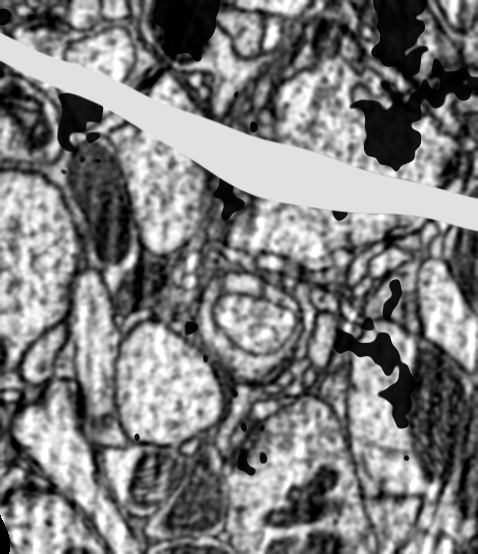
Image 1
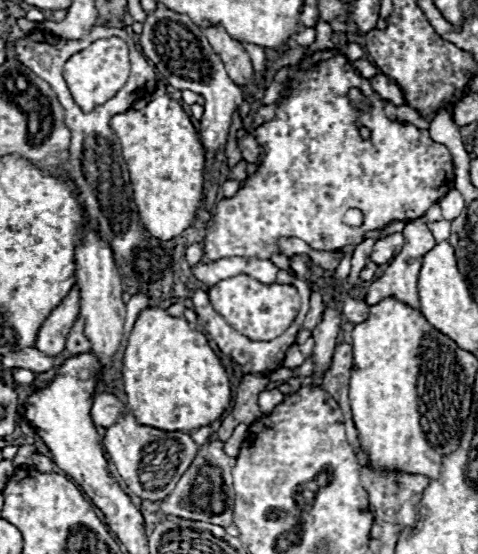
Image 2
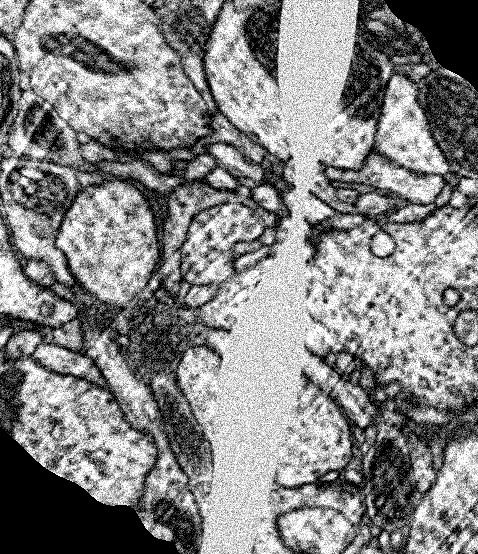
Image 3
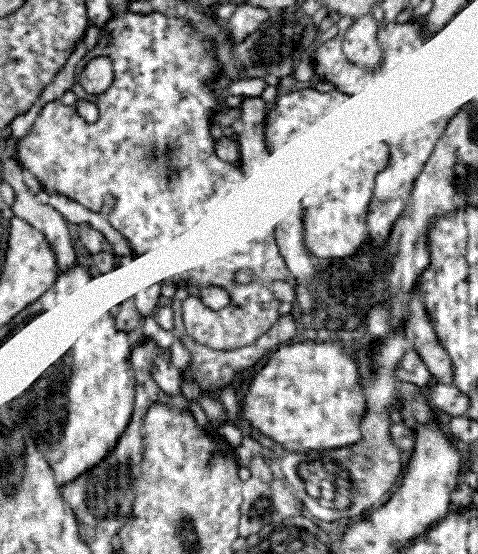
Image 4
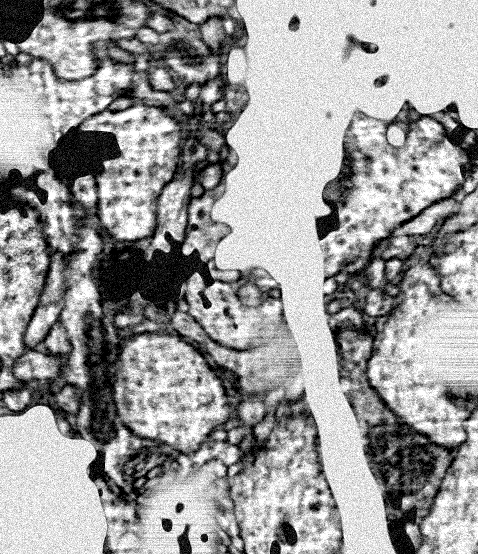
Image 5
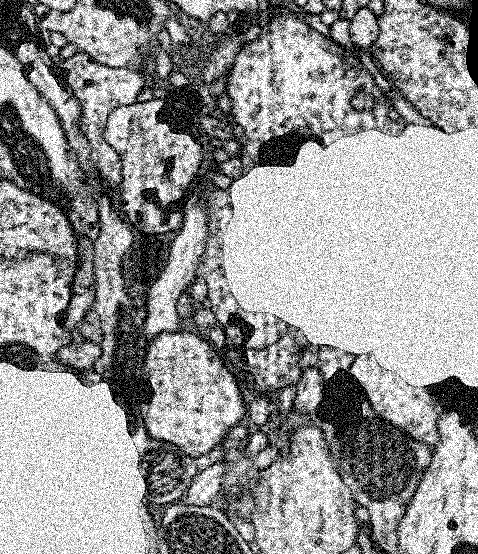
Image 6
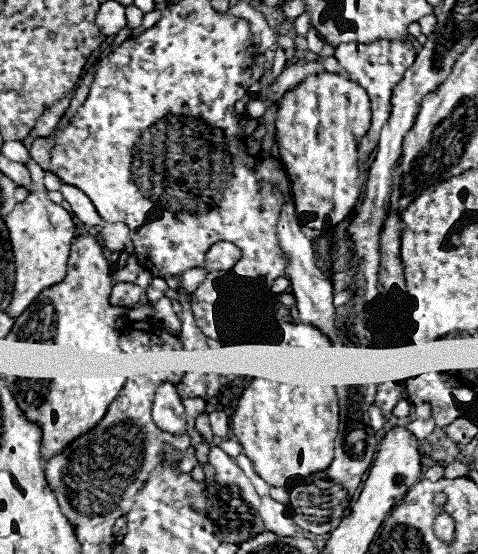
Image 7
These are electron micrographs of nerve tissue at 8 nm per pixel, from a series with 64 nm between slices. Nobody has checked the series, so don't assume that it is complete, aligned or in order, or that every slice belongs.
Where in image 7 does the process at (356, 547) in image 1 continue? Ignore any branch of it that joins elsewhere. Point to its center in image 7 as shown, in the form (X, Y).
(168, 524)

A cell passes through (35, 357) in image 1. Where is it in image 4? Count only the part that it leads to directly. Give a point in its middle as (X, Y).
(419, 330)

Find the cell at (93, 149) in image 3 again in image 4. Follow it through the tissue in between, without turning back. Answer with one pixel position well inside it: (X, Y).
(258, 468)

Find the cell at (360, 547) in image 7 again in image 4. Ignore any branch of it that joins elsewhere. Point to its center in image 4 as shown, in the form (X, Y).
(433, 473)

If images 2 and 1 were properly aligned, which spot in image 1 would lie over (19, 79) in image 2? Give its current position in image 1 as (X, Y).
(15, 91)

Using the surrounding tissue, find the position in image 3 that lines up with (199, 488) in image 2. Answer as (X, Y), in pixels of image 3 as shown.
(40, 144)

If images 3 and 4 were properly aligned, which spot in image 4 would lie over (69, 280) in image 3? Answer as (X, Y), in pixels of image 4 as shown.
(377, 409)

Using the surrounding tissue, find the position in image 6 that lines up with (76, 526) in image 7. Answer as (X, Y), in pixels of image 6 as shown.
(402, 504)

